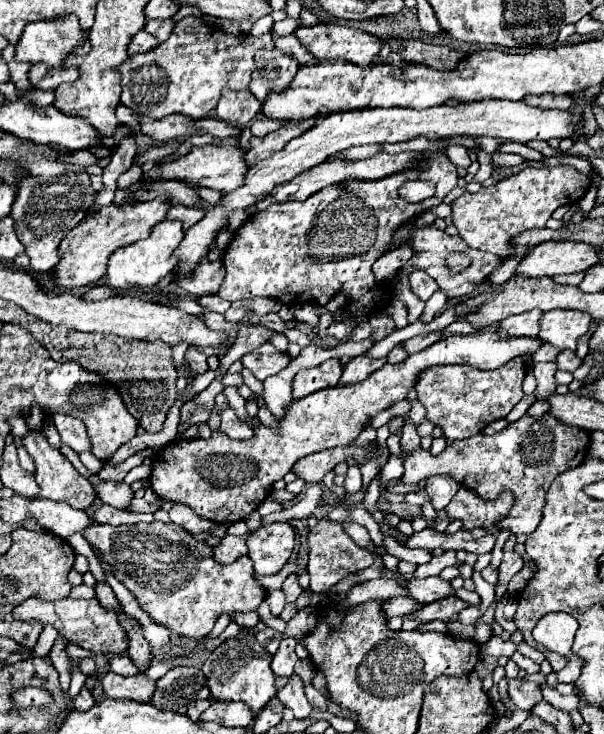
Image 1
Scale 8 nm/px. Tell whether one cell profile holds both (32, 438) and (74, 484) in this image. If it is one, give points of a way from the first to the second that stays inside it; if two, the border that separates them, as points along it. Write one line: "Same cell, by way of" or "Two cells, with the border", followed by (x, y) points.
Same cell, by way of (35, 452), (50, 472)

